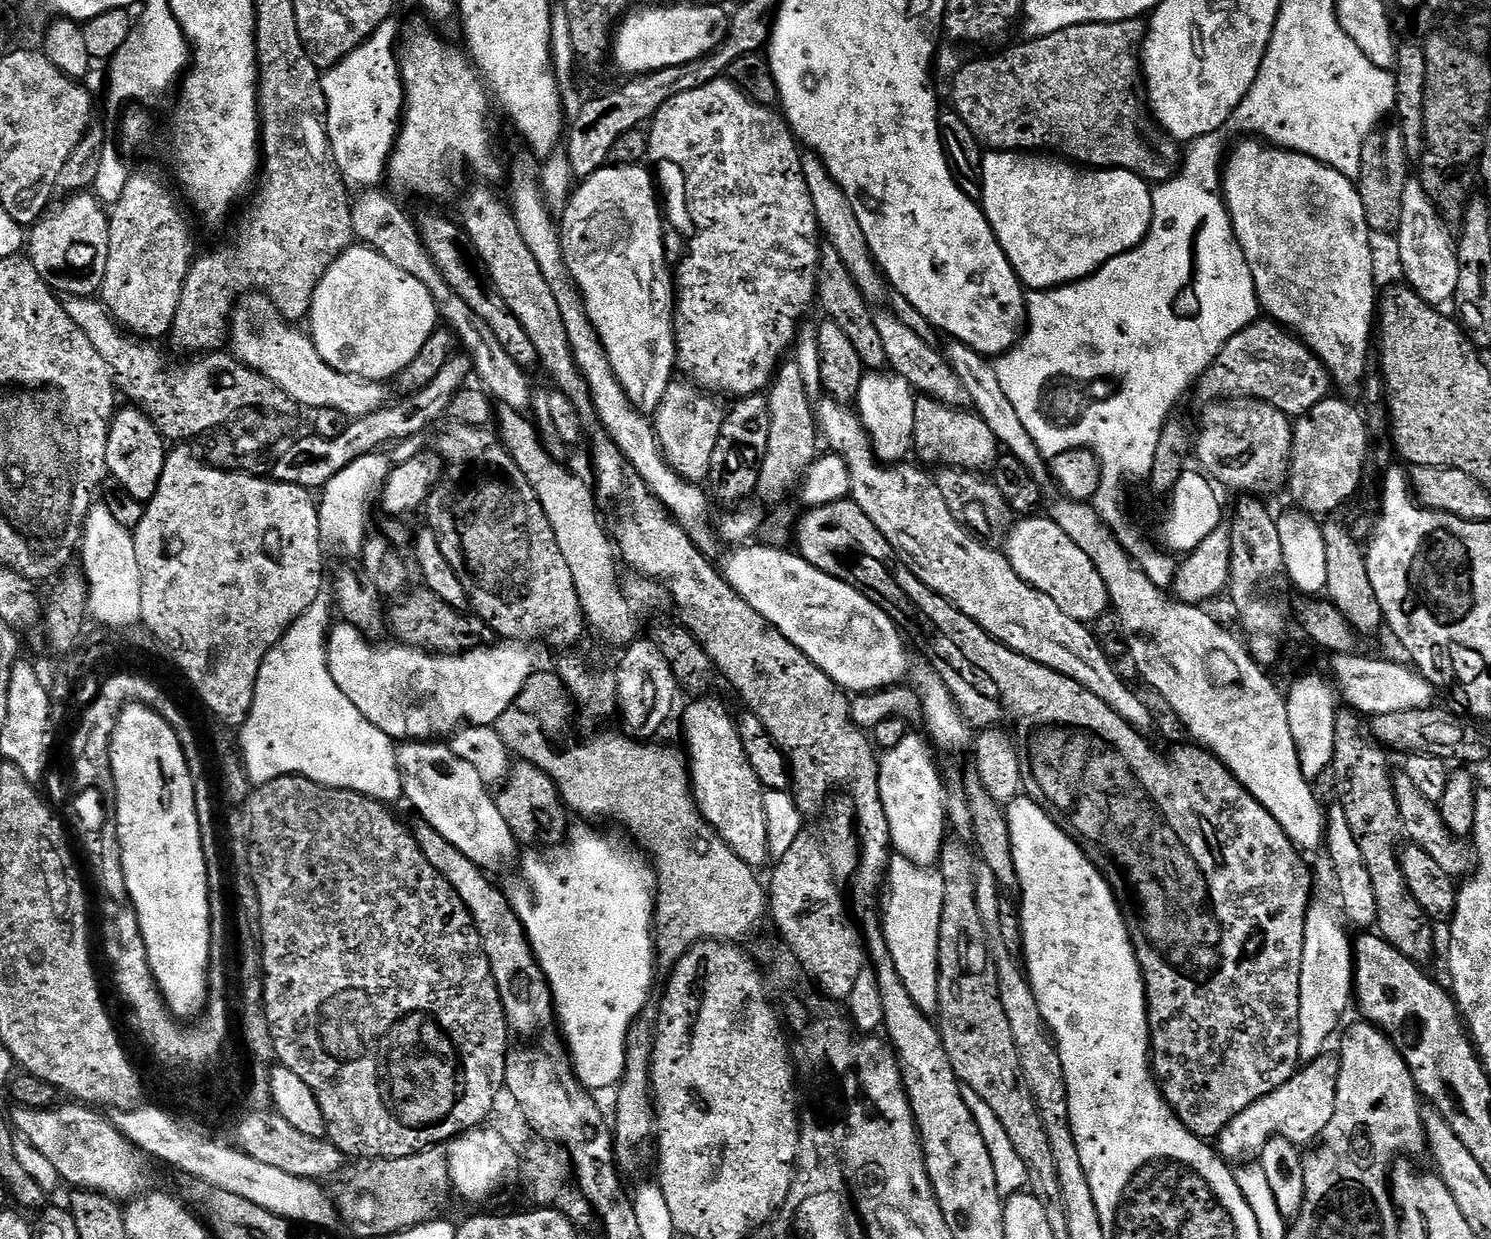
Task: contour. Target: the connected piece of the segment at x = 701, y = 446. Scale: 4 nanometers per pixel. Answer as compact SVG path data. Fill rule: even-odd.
M673 382L668 385L666 394L660 400L654 413L656 437L662 454L675 472L684 480L707 481L708 471L718 442L720 427L724 425L725 409L715 404L709 393L691 382Z

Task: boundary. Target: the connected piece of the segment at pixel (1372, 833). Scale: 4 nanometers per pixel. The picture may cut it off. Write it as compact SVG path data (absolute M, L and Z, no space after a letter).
M1337 711L1330 776L1336 779L1336 792L1340 795L1337 796L1338 803L1342 810L1346 810L1346 822L1350 822L1350 830L1354 830L1354 842L1358 842L1358 850L1362 850L1366 870L1370 870L1370 882L1376 899L1375 927L1387 944L1393 944L1403 956L1424 966L1432 956L1433 925L1423 908L1413 900L1406 886L1404 871L1400 869L1396 843L1402 840L1402 829L1396 791L1392 789L1394 772L1388 769L1389 753L1371 735L1366 734L1366 724L1359 719L1363 720L1355 711Z

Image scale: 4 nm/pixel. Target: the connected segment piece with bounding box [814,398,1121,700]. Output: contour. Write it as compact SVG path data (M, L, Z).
M824 398L820 405L815 405L814 413L815 425L823 443L825 440L833 448L831 451L845 462L849 474L849 497L880 530L899 562L910 569L924 586L929 586L930 590L950 601L971 621L982 626L993 640L1000 641L1024 657L1078 682L1096 697L1104 700L1112 698L1112 694L1120 694L1120 686L1116 680L1121 675L1113 668L1111 657L1095 639L1093 631L1085 623L1066 616L1050 596L1022 580L1014 572L1005 553L982 545L985 543L976 539L957 522L955 513L946 505L935 479L931 475L927 476L923 467L915 468L909 462L900 462L895 466L881 466L874 462L869 436L860 423L860 417L851 407L839 404L831 398Z

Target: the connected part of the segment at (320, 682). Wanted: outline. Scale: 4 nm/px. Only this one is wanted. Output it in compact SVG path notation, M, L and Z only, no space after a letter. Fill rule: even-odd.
M321 594L320 597L290 625L288 633L280 639L280 643L275 644L266 654L264 664L260 667L260 673L256 679L256 689L254 690L252 705L248 711L248 718L243 724L239 725L238 728L238 732L240 732L238 752L242 757L243 769L253 785L265 784L274 778L278 778L281 774L295 774L297 776L304 776L307 780L313 780L316 784L325 784L328 788L345 788L351 792L357 792L363 796L370 797L372 800L393 802L392 800L397 799L399 801L404 795L404 780L401 779L400 768L396 765L397 745L386 734L382 734L382 730L378 730L378 726L374 726L370 721L365 720L364 717L349 704L348 699L338 690L334 678L329 674L326 667L326 641L330 631L328 619L331 618L332 612L334 616L334 608L330 603L329 597L327 600L327 595Z

